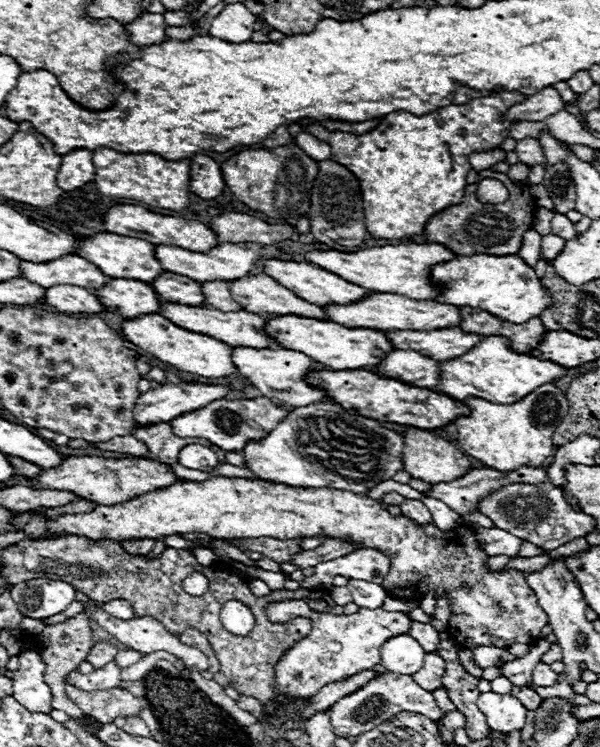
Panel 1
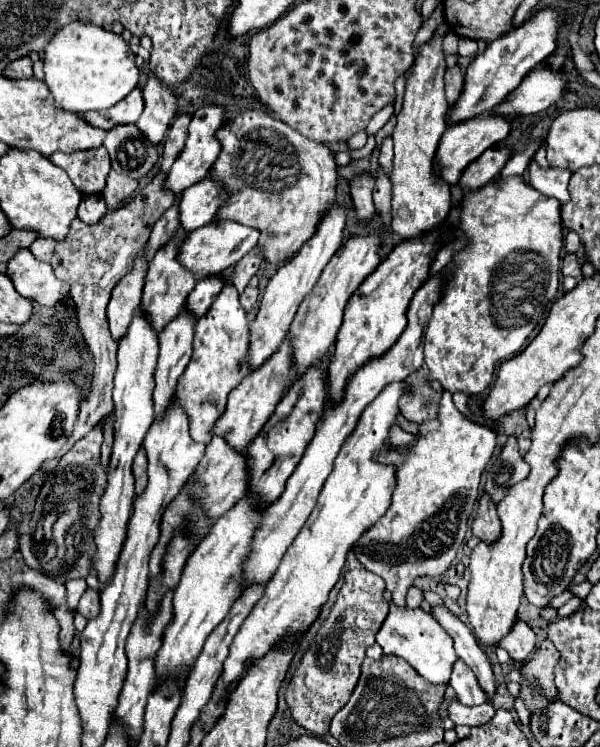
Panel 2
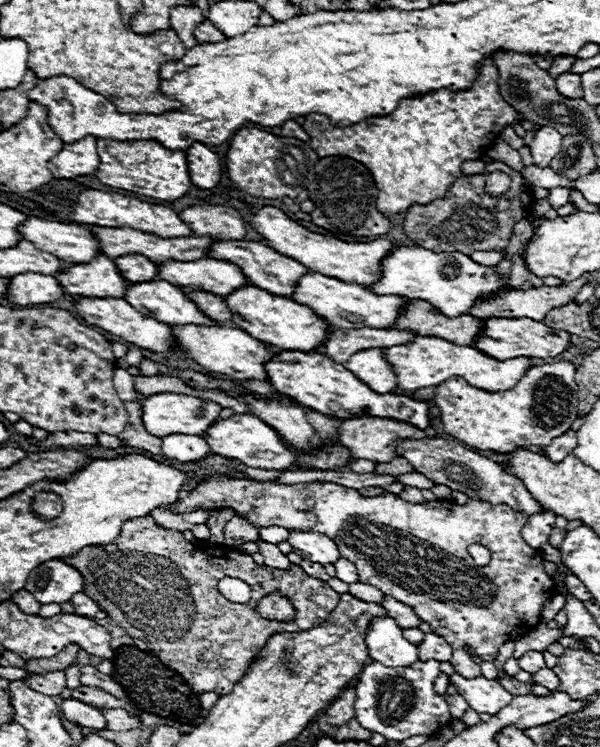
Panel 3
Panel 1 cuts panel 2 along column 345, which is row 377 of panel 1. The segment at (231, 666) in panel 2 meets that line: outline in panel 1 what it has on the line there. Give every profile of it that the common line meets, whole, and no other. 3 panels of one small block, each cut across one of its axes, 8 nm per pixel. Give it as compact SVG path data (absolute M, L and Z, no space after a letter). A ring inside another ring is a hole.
M486 338L468 354L440 362L440 366L442 380L434 390L448 394L460 402L466 402L468 398L482 398L498 404L514 404L536 390L536 386L542 386L544 382L556 382L558 378L566 376L566 368L554 362L540 360L530 354L516 354L506 338Z

